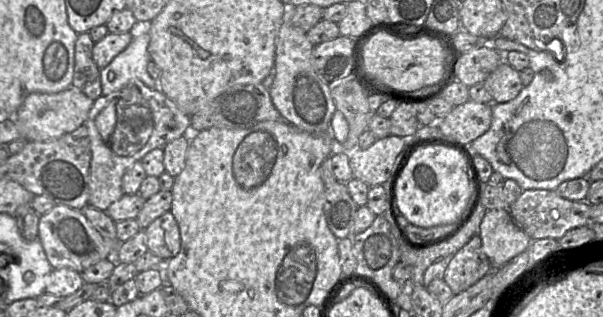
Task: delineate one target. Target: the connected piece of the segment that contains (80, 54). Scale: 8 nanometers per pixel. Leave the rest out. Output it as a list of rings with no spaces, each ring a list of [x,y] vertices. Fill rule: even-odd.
[[[88,32],[78,35],[75,43],[74,73],[71,87],[79,89],[92,100],[102,95],[100,68],[92,57],[94,42]]]

